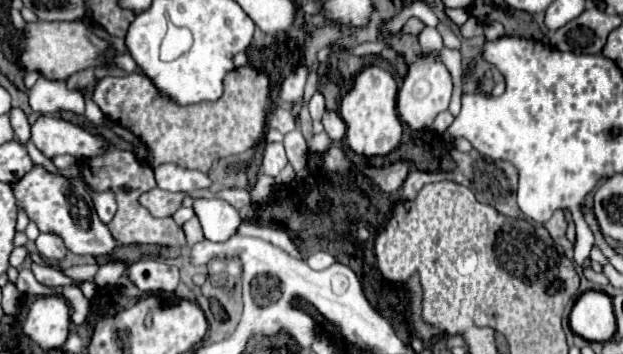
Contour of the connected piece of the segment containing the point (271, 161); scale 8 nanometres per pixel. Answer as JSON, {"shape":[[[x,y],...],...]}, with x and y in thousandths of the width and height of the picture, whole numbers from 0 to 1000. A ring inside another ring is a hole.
{"shape":[[[451,401],[429,407],[422,429],[422,486],[429,497],[445,497],[461,469],[461,441]]]}

